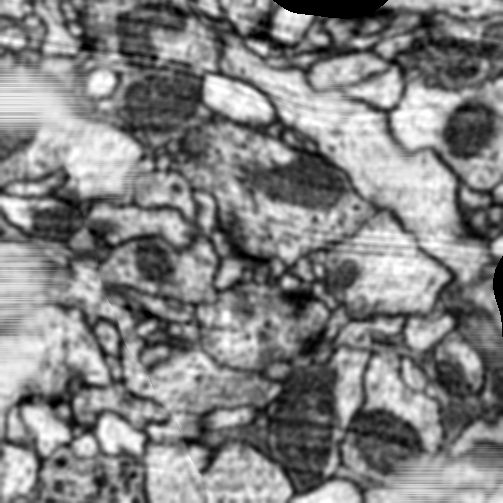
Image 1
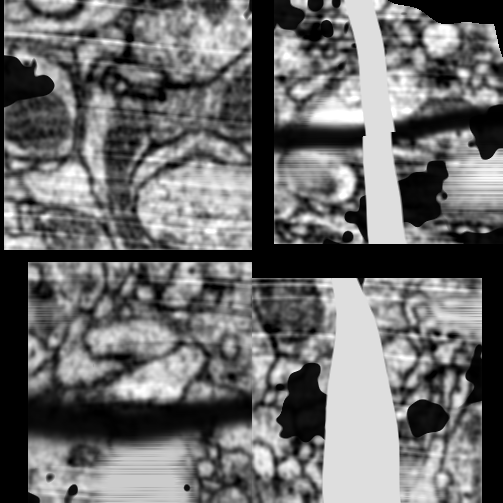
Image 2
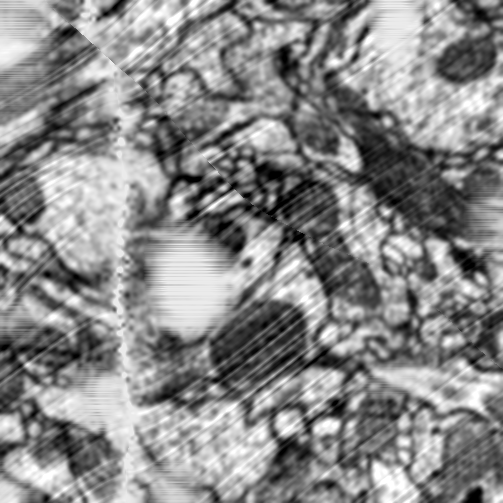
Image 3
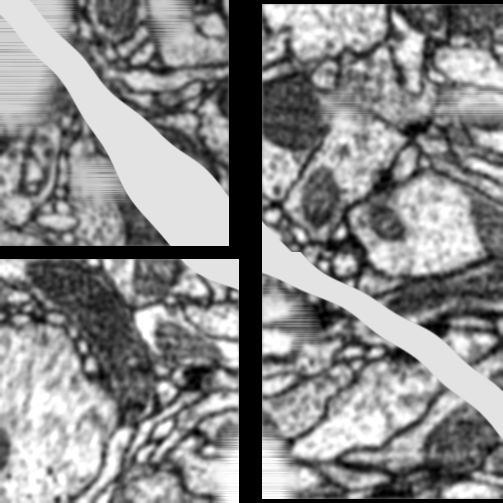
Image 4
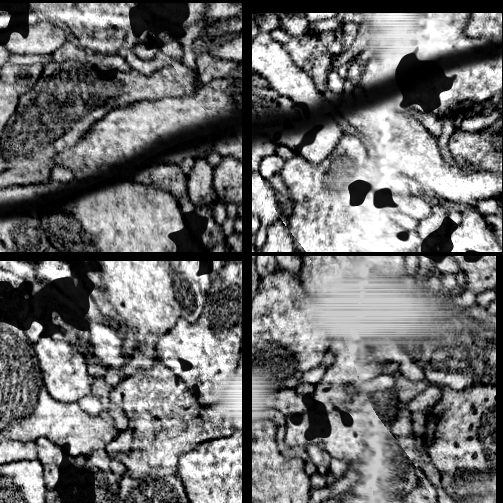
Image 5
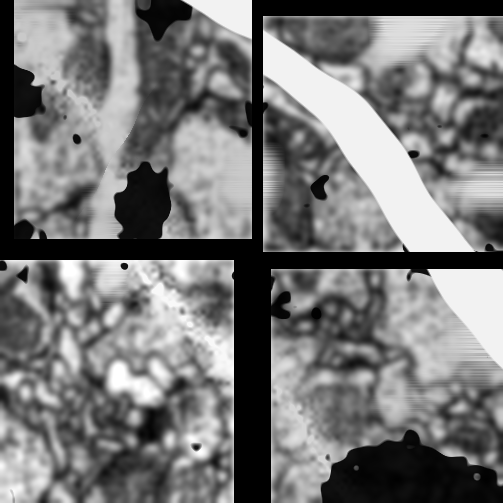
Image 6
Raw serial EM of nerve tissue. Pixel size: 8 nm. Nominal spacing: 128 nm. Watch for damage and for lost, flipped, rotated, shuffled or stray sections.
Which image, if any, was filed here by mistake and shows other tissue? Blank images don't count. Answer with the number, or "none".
none

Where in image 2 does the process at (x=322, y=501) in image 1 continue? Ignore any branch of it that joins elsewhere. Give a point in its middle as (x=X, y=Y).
(x=73, y=187)

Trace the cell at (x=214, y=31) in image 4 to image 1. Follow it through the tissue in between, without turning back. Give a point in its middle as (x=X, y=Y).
(x=115, y=437)

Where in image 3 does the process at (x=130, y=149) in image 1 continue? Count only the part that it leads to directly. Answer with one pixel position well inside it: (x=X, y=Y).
(x=452, y=84)

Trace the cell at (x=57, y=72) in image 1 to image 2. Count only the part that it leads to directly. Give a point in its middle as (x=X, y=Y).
(x=317, y=83)

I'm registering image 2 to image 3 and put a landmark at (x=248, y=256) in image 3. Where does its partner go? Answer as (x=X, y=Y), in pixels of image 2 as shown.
(x=234, y=20)

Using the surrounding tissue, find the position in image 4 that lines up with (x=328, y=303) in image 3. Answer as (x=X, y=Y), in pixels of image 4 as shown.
(x=200, y=123)

